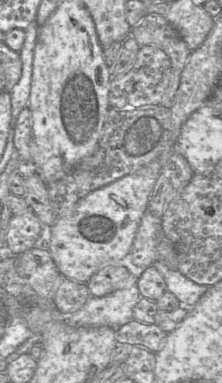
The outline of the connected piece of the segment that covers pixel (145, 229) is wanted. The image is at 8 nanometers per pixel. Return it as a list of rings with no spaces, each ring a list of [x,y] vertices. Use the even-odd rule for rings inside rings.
[[[146,210],[141,218],[132,248],[122,260],[131,275],[139,278],[146,268],[159,261],[158,240],[161,237],[160,218]]]

